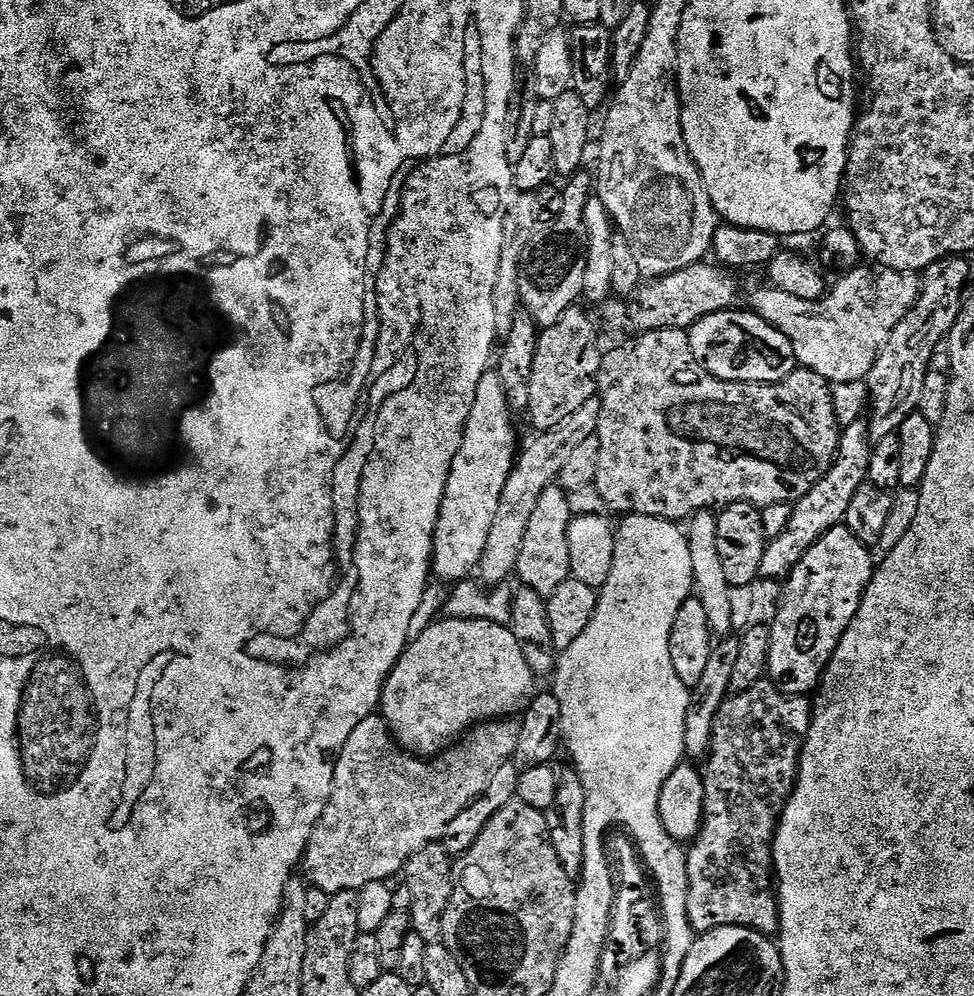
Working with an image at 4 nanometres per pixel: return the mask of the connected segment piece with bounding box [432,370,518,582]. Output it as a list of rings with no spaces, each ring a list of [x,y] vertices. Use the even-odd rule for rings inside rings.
[[[492,370],[485,372],[474,394],[474,406],[470,406],[470,418],[464,427],[462,446],[458,454],[454,454],[454,462],[450,466],[450,478],[446,482],[446,490],[438,514],[432,543],[432,572],[435,579],[437,576],[440,580],[459,582],[469,579],[479,569],[480,559],[486,550],[486,538],[490,535],[490,526],[494,526],[494,514],[498,514],[498,498],[502,498],[502,490],[510,478],[512,466],[518,455],[516,428],[512,425],[512,416],[514,409],[508,405],[508,395],[500,385],[499,375]]]

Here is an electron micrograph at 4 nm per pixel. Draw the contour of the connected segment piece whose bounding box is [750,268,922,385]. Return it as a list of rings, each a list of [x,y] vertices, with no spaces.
[[[883,269],[872,280],[872,285],[860,300],[860,276],[856,270],[848,270],[819,302],[803,300],[794,294],[765,286],[752,296],[751,311],[774,326],[794,346],[796,363],[809,368],[814,374],[828,381],[829,385],[864,380],[870,373],[880,351],[890,342],[894,326],[910,314],[918,302],[922,280],[915,272],[895,272]]]

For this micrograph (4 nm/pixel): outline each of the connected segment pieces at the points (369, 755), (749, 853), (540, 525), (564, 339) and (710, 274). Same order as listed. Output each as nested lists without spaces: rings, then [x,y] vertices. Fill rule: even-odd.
[[[373,714],[367,716],[362,722],[358,722],[358,727],[354,729],[354,734],[350,734],[350,738],[346,738],[346,746],[342,746],[340,757],[336,759],[334,782],[330,790],[330,798],[326,802],[326,810],[322,810],[322,818],[318,818],[318,822],[310,834],[308,848],[304,852],[302,868],[303,871],[308,871],[309,881],[307,883],[313,888],[320,888],[326,893],[335,894],[337,892],[365,888],[366,886],[370,886],[370,882],[378,882],[379,880],[388,882],[393,879],[391,876],[399,877],[403,873],[404,865],[407,864],[409,858],[414,854],[418,854],[418,850],[443,841],[444,835],[446,834],[446,826],[450,826],[450,822],[454,822],[454,818],[458,818],[458,814],[462,814],[462,810],[466,810],[474,803],[484,793],[486,786],[490,786],[491,780],[494,779],[494,774],[498,774],[498,770],[502,770],[502,766],[509,763],[515,757],[519,733],[519,719],[501,718],[499,720],[490,720],[476,725],[475,728],[468,729],[452,747],[447,748],[439,756],[435,758],[417,758],[405,752],[396,743],[392,733],[388,731],[388,723],[384,721],[383,716]]]
[[[771,679],[750,686],[750,690],[729,695],[714,718],[712,751],[706,757],[704,777],[704,823],[700,834],[687,849],[688,858],[688,925],[693,933],[703,934],[726,926],[753,928],[772,938],[780,930],[780,901],[774,891],[774,865],[772,863],[772,839],[780,825],[780,816],[796,777],[800,774],[800,752],[808,741],[812,725],[813,701],[796,699],[781,692]]]
[[[553,486],[540,495],[538,506],[534,506],[534,515],[530,518],[530,527],[526,529],[526,539],[522,542],[522,554],[518,554],[515,575],[520,576],[519,583],[523,587],[547,598],[571,577],[568,523],[573,518],[572,502],[563,488]]]
[[[580,306],[566,310],[566,314],[562,314],[562,318],[554,322],[554,326],[543,329],[537,335],[534,370],[530,374],[530,398],[526,409],[526,415],[532,419],[537,433],[562,426],[562,422],[566,422],[566,418],[570,418],[574,410],[586,406],[586,402],[590,402],[597,395],[597,381],[584,380],[588,372],[580,368],[592,348],[592,339],[595,336],[596,328]]]
[[[712,262],[692,264],[669,276],[661,276],[645,283],[634,296],[624,302],[609,303],[604,316],[616,328],[629,328],[632,334],[643,334],[663,328],[691,329],[702,318],[710,314],[726,312],[737,307],[740,292],[731,271]],[[612,304],[612,305],[611,305]],[[628,304],[628,308],[626,305]]]

